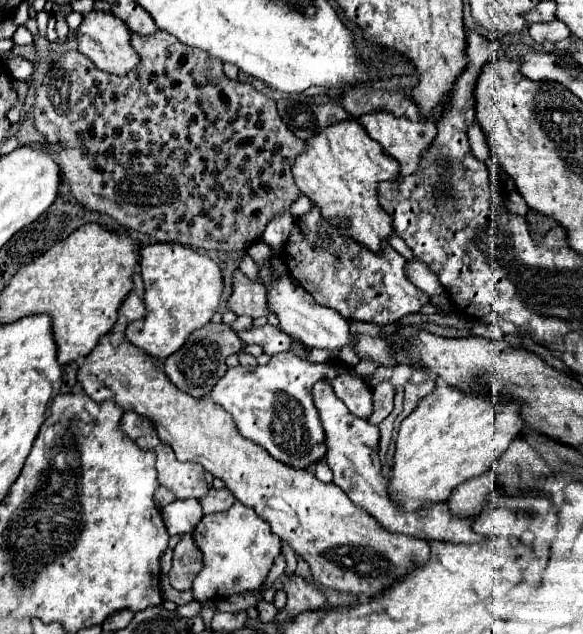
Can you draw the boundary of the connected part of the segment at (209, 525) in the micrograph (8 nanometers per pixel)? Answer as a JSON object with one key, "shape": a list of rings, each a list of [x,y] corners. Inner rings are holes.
{"shape":[[[240,501],[222,513],[204,515],[192,535],[204,559],[204,567],[192,583],[196,601],[260,591],[274,559],[280,555],[280,537],[272,533],[268,521],[260,519],[254,509],[244,507]]]}

